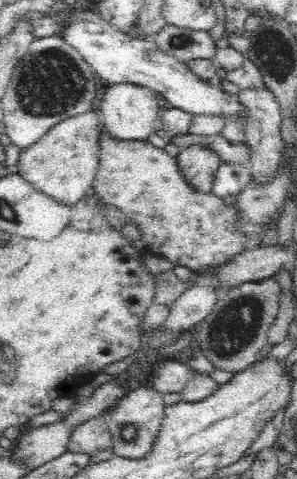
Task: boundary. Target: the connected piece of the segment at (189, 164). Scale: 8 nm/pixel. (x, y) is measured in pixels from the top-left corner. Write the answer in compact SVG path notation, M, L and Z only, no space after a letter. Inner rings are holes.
M193 146L180 151L177 157L184 182L198 194L210 194L220 160L210 150Z

